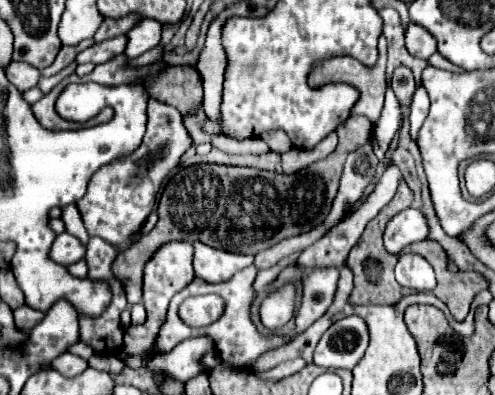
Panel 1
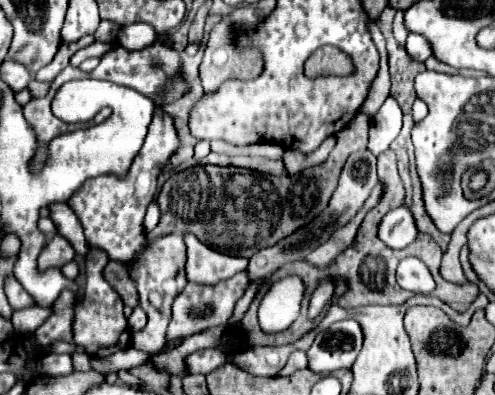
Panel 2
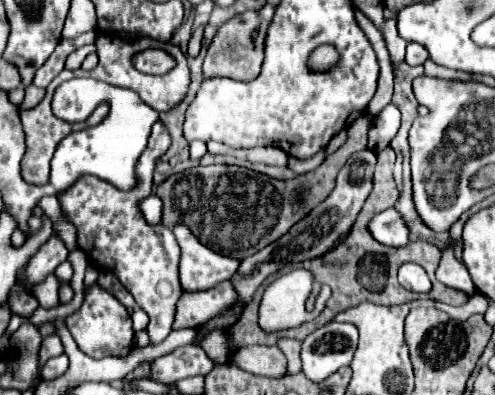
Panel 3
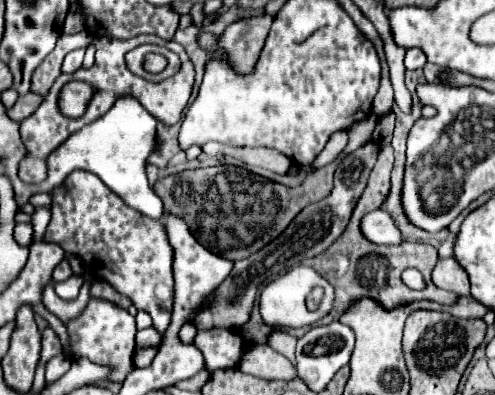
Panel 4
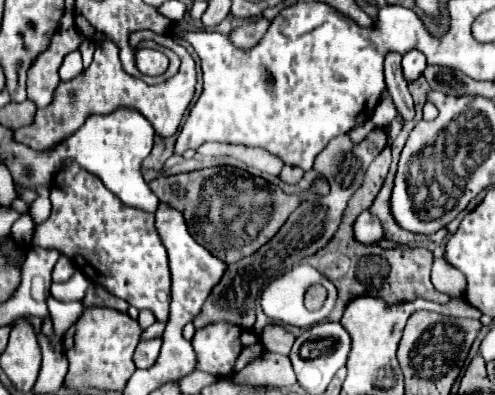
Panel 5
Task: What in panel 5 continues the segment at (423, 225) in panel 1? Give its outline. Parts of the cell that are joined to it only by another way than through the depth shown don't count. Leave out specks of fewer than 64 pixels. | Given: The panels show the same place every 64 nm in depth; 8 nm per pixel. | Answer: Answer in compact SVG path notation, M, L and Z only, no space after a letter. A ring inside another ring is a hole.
M362 212L354 224L354 236L356 240L360 242L366 242L366 244L376 244L384 238L384 228L382 228L382 222L378 220L376 214L372 212Z

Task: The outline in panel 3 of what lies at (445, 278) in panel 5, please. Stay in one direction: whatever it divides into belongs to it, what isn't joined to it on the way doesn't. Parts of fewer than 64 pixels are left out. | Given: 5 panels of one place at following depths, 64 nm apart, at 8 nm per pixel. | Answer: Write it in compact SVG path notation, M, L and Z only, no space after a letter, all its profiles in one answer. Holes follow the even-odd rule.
M451 248L442 252L442 256L436 270L436 278L452 288L460 288L464 292L474 292L472 278L466 270L466 266L457 260Z

